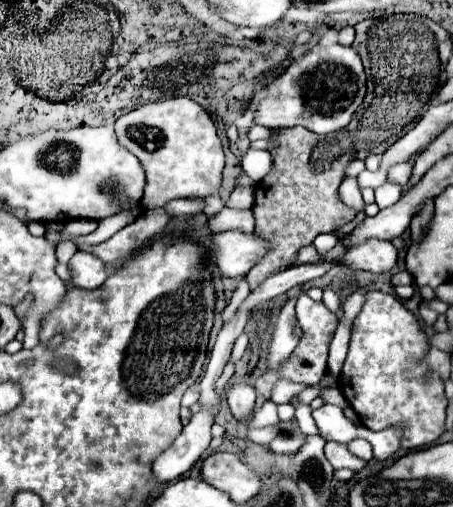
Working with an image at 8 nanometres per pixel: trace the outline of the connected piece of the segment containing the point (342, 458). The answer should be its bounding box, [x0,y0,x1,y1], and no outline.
[324,442,366,472]

